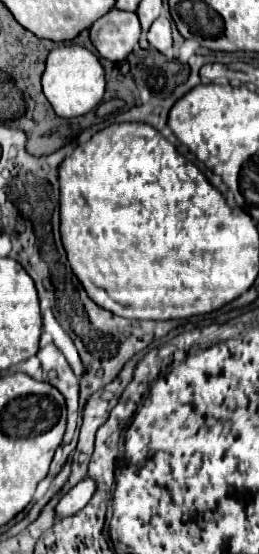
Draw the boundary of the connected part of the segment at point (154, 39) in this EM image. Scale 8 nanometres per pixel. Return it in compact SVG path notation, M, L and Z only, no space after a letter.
M159 16L153 24L151 24L151 28L149 28L149 32L147 32L147 40L149 40L149 44L153 46L153 48L157 48L159 52L167 52L169 48L171 48L171 22L165 18L165 16Z

